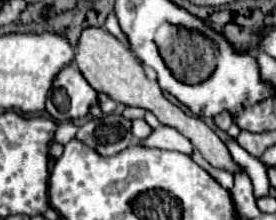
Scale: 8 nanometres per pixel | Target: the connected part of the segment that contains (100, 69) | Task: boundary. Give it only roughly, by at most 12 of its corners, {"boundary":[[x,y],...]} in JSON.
{"boundary":[[86,28],[76,66],[96,92],[150,110],[210,162],[242,168],[198,118],[174,106],[104,28]]}

